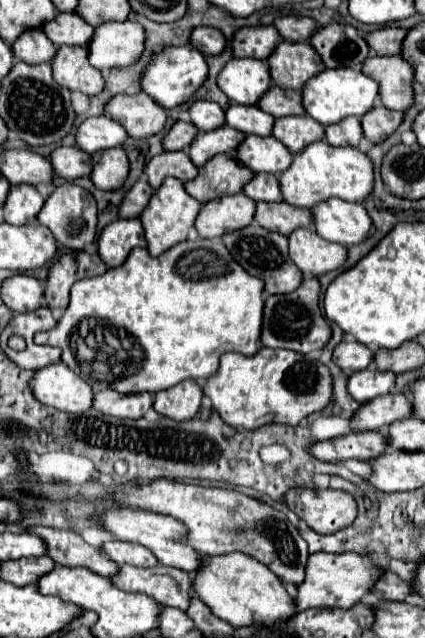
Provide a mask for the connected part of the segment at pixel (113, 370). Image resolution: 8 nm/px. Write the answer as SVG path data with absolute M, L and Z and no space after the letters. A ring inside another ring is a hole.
M211 238L211 240L187 240L177 244L175 248L171 248L169 252L163 252L161 256L151 256L145 248L133 248L133 252L129 254L129 258L125 260L123 266L119 268L111 268L101 276L95 278L85 278L79 280L77 284L73 284L71 288L71 302L69 308L65 310L63 318L59 320L57 328L49 330L49 332L41 332L35 336L37 344L49 344L49 346L59 346L63 350L61 360L77 374L81 376L93 390L107 390L113 388L121 394L133 394L133 392L161 392L167 390L183 380L207 380L213 374L217 374L219 370L219 358L225 352L241 352L245 356L255 356L257 350L261 348L261 328L263 328L263 308L265 308L265 282L257 276L251 276L245 272L245 268L241 268L239 262L235 262L235 258L231 256L231 252L225 248L221 238Z

